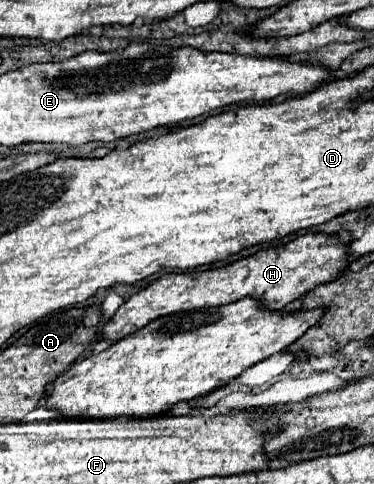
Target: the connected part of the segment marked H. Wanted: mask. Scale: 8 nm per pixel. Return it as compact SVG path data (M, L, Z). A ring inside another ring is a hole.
M307 233L295 237L289 243L261 249L249 257L237 259L225 267L209 269L209 271L193 271L193 273L165 273L157 281L149 283L145 289L131 295L111 317L101 331L101 339L117 343L119 339L135 333L157 317L193 311L205 307L221 307L231 301L239 301L243 297L251 297L261 301L263 309L279 311L287 303L303 297L307 291L315 289L323 281L335 279L347 267L347 245L341 245L337 237L325 233Z

